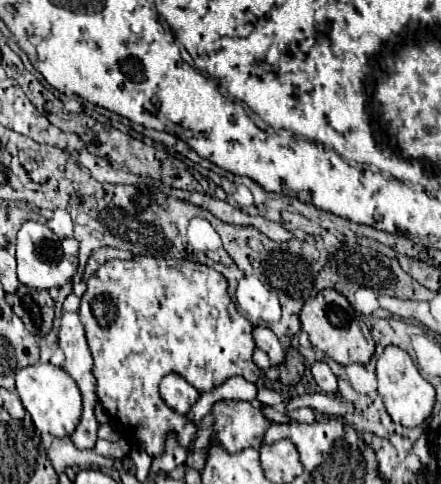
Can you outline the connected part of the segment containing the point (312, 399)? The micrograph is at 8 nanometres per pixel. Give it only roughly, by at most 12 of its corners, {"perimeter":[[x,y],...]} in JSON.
{"perimeter":[[322,392],[290,398],[286,410],[310,406],[330,416],[346,416],[354,406],[340,394]]}

